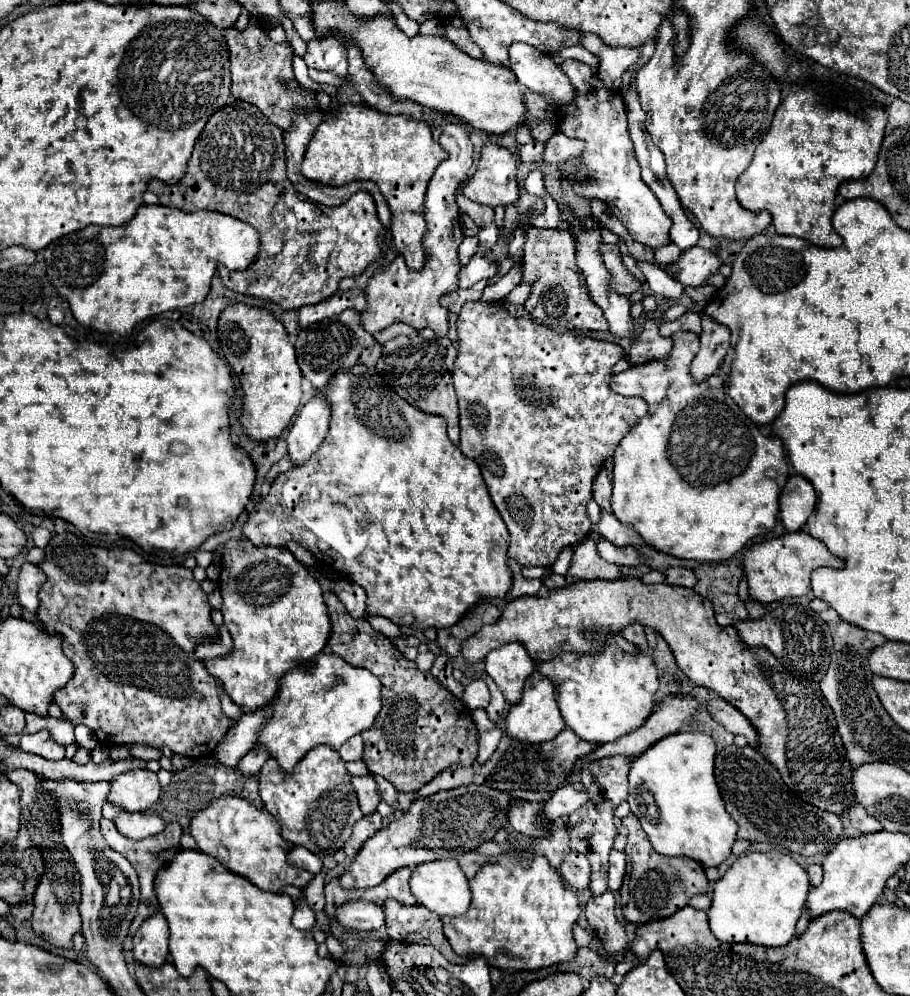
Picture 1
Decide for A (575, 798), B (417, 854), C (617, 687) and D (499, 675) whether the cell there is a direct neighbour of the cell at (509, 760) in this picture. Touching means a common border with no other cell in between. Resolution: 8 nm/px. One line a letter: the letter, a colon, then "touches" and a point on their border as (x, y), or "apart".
A: touches (562, 786)
B: touches (463, 785)
C: touches (580, 737)
D: apart

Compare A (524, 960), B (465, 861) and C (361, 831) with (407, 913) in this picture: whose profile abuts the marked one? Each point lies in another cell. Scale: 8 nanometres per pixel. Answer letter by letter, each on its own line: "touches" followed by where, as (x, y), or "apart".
A: touches (449, 942)
B: apart
C: apart

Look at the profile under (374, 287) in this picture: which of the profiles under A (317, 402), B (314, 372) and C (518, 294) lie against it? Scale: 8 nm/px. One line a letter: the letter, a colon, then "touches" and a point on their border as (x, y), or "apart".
A: apart
B: touches (363, 327)
C: apart

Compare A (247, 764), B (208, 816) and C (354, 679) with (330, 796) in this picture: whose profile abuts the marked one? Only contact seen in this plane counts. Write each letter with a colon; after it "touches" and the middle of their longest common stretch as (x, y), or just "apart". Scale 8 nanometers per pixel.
A: touches (261, 766)
B: touches (278, 824)
C: touches (301, 759)

